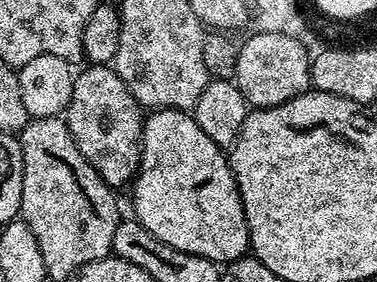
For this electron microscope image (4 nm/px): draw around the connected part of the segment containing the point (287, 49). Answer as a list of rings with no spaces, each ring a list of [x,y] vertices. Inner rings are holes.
[[[256,30],[239,43],[237,69],[233,82],[239,86],[248,108],[276,107],[293,97],[312,90],[311,60],[301,40],[275,33]]]

